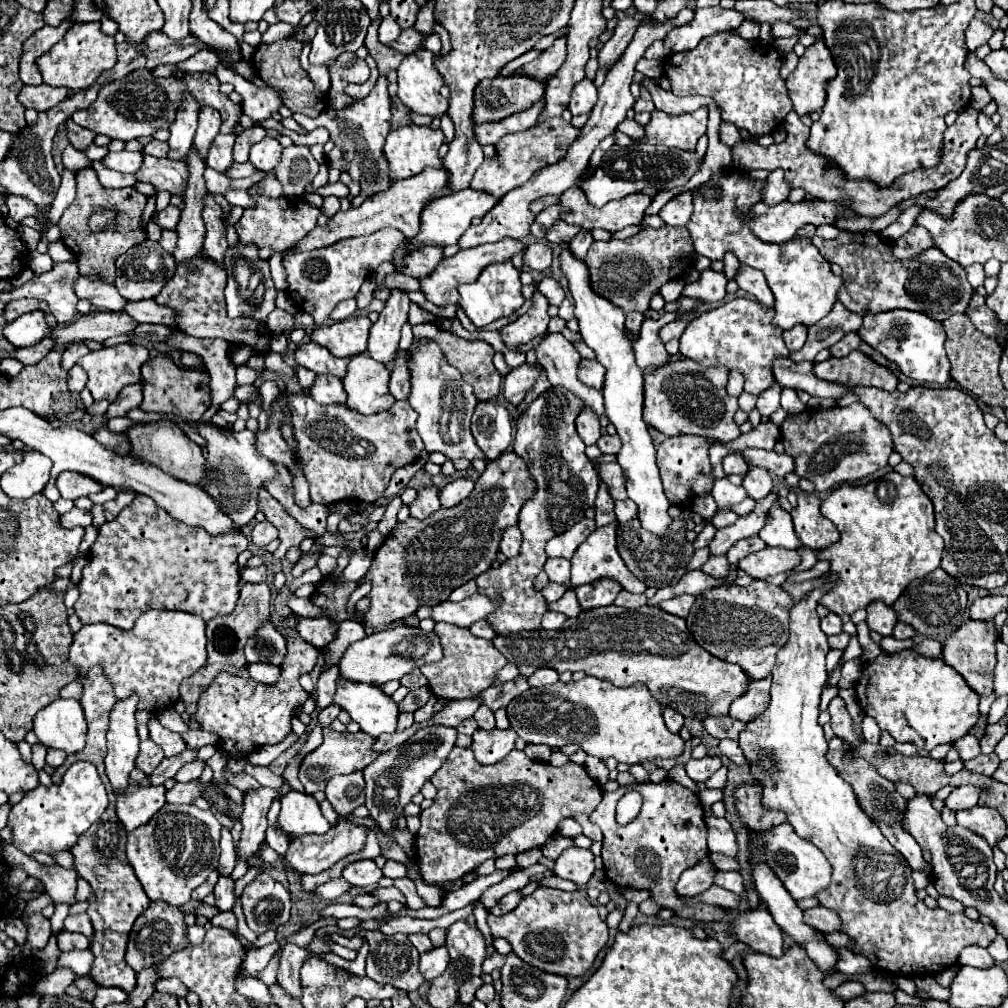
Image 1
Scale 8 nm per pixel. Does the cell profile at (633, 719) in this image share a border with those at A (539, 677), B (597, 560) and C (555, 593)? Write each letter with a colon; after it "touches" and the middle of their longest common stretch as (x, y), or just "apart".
A: touches (545, 686)
B: apart
C: apart

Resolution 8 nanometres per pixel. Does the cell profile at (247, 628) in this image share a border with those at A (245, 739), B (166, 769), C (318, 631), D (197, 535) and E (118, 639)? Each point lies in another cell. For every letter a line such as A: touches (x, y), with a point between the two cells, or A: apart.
A: touches (211, 684)
B: apart
C: apart
D: touches (232, 610)
E: touches (204, 662)

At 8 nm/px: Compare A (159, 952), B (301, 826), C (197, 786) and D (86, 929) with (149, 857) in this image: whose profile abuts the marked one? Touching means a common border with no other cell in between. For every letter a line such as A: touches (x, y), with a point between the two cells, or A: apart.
A: touches (166, 901)
B: apart
C: touches (179, 803)
D: apart

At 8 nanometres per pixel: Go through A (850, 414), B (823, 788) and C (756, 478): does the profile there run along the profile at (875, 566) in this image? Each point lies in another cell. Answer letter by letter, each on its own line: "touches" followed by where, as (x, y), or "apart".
A: touches (840, 486)
B: touches (832, 586)
C: apart

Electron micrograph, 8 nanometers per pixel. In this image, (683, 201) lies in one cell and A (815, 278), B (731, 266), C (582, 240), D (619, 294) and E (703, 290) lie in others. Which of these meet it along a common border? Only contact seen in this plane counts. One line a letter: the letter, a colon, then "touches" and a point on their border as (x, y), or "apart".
A: touches (692, 208)
B: apart
C: apart
D: touches (675, 226)
E: apart

